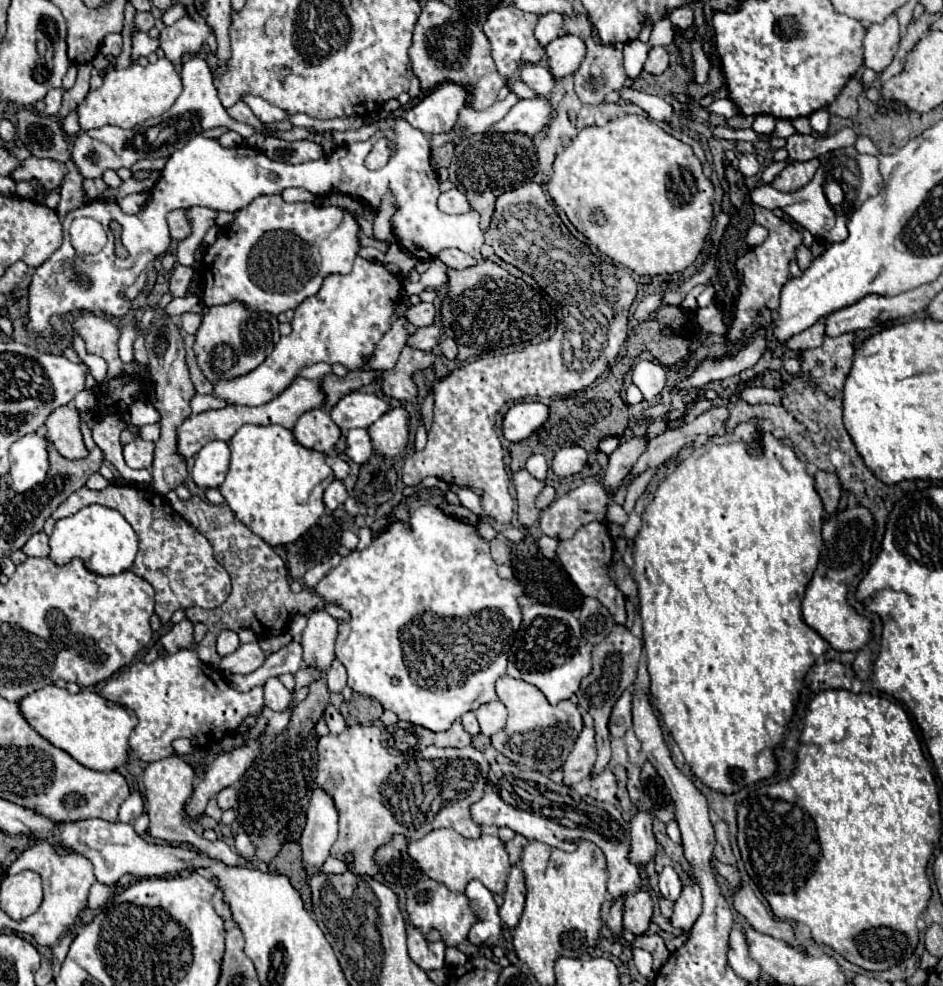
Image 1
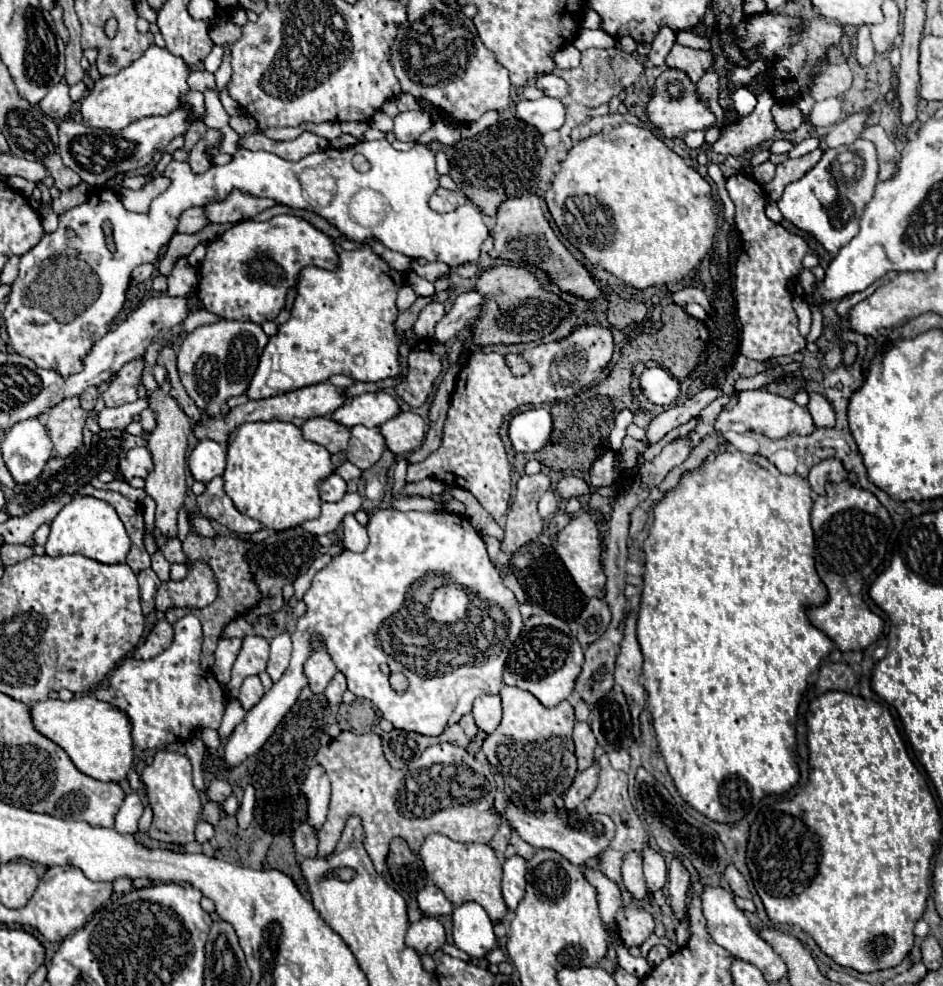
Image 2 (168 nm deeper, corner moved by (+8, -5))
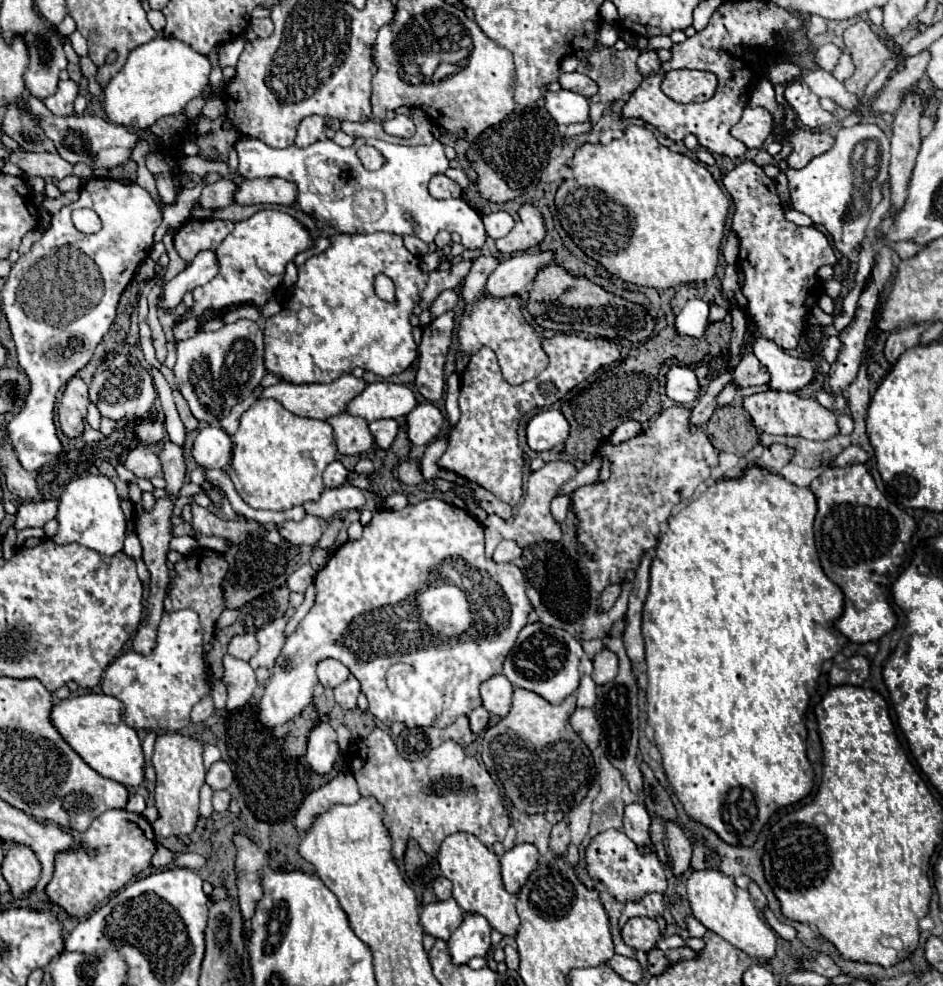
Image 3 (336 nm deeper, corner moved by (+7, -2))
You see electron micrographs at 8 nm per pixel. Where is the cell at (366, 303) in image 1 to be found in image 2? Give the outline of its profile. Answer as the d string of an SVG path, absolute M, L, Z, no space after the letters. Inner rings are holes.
M362 245L354 251L340 251L338 257L340 261L336 271L326 271L320 267L304 267L304 271L300 271L298 295L290 319L278 325L278 333L268 339L258 369L246 391L250 399L266 399L280 393L296 391L306 385L324 383L338 373L348 375L354 381L382 381L400 373L398 347L404 341L404 333L398 333L394 323L398 315L396 295L398 289L406 283L404 273L392 269L368 245Z

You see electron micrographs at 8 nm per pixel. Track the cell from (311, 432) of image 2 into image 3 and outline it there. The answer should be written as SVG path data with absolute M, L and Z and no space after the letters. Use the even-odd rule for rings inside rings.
M341 412L327 418L327 422L333 428L333 438L339 448L339 454L355 456L361 452L373 452L373 436L365 420Z

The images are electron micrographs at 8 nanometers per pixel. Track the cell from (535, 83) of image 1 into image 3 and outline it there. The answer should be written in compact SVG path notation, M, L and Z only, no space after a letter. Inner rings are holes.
M561 72L559 74L559 84L561 84L563 90L577 92L577 94L581 94L585 98L591 98L597 92L597 84L589 76L579 74L579 72L571 72L571 74Z

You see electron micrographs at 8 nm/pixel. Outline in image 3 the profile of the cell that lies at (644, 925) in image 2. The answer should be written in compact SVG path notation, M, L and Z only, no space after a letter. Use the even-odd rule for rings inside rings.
M643 916L643 918L629 918L621 930L621 936L627 946L649 952L655 946L655 942L661 938L661 932L653 918Z

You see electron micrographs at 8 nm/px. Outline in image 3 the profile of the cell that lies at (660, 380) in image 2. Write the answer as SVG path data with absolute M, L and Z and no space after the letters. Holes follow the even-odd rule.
M671 366L665 376L665 392L677 404L691 404L699 394L697 376L687 366Z

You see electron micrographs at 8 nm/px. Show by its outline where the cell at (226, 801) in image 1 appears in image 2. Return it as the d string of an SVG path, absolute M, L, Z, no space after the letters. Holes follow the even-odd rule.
M212 779L210 785L208 785L208 789L206 789L206 793L208 793L208 797L210 797L212 801L216 801L216 803L224 803L226 797L232 793L232 787L230 787L228 781Z

